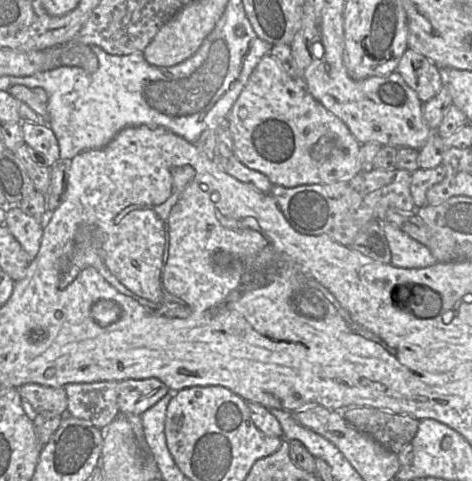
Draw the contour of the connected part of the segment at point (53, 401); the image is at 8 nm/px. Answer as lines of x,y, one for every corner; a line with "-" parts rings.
27,383
19,386
17,390
38,413
54,412
61,416
67,415
67,395
63,387

